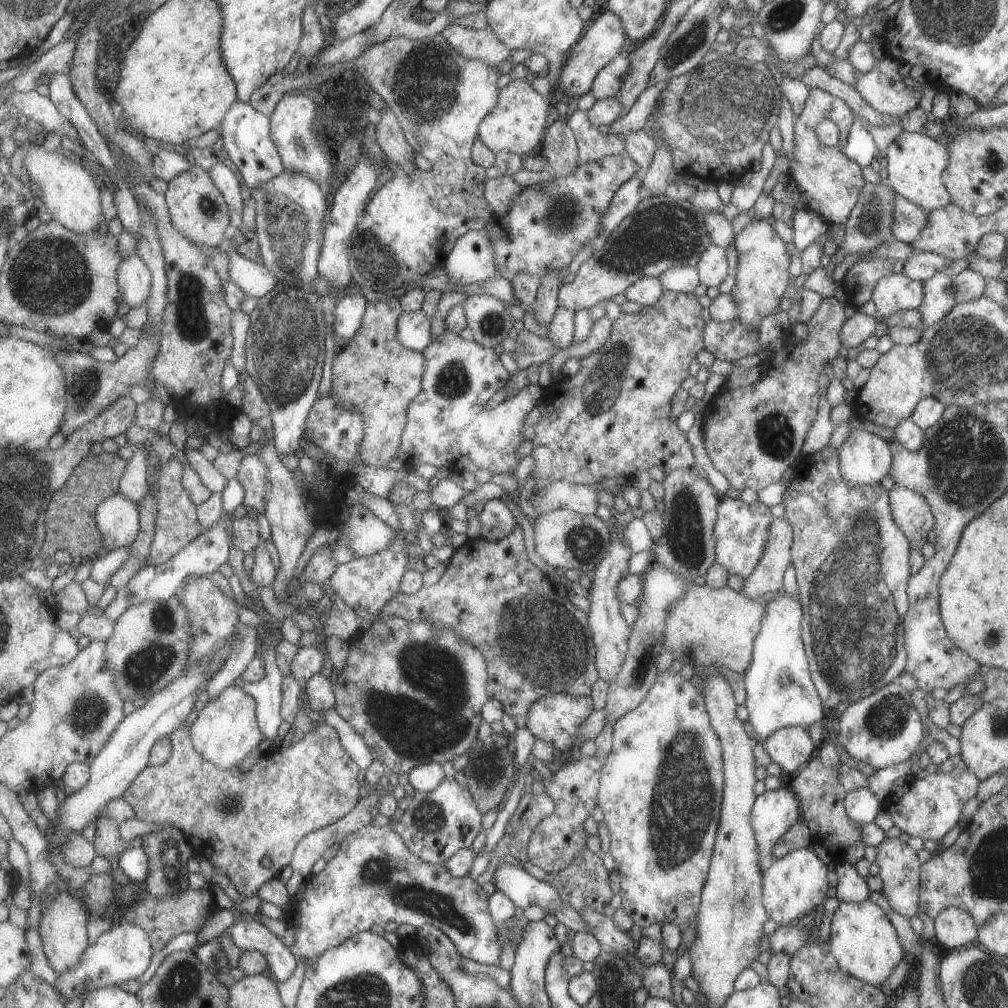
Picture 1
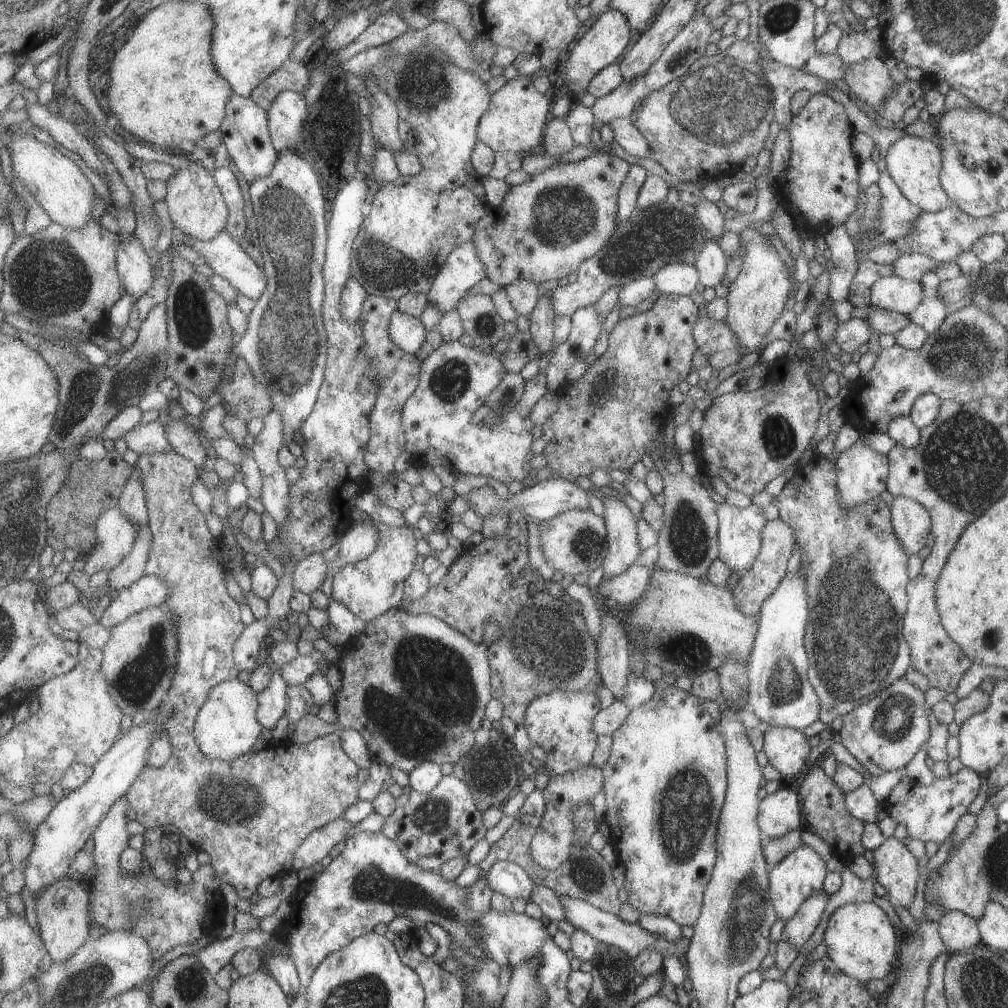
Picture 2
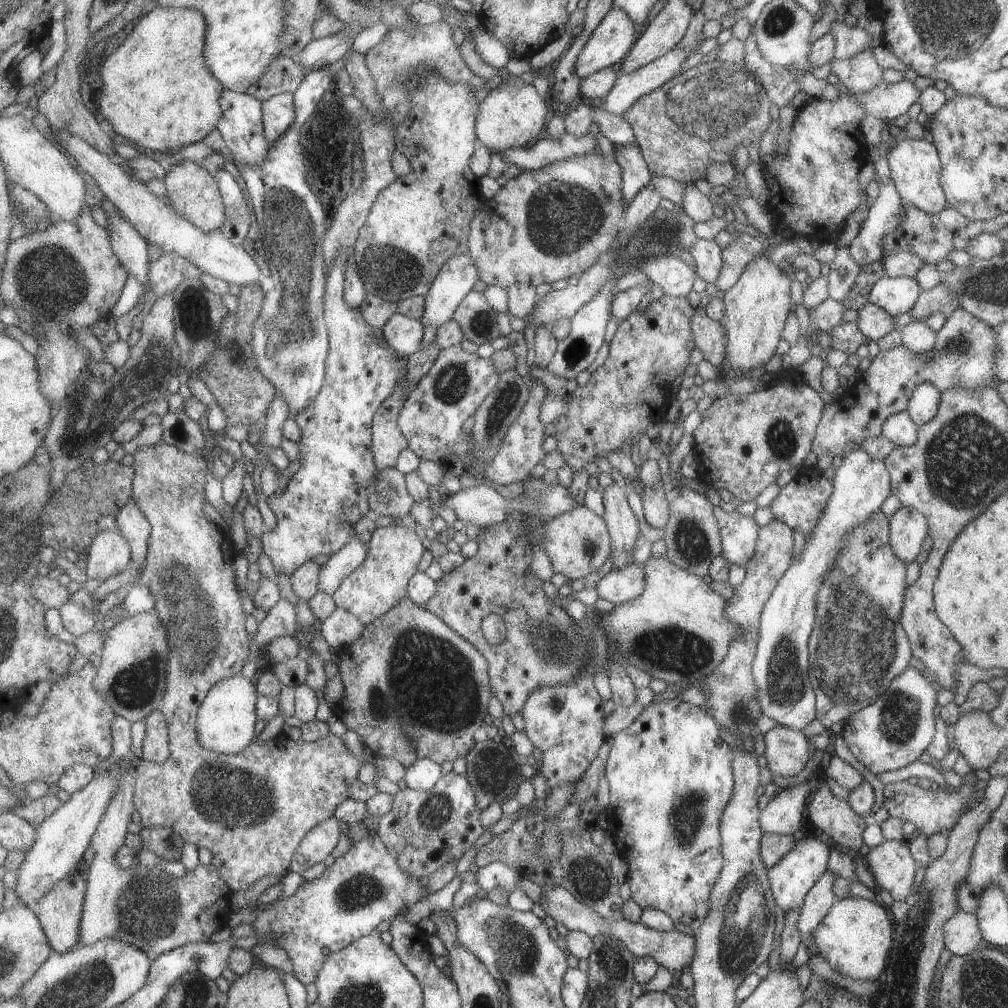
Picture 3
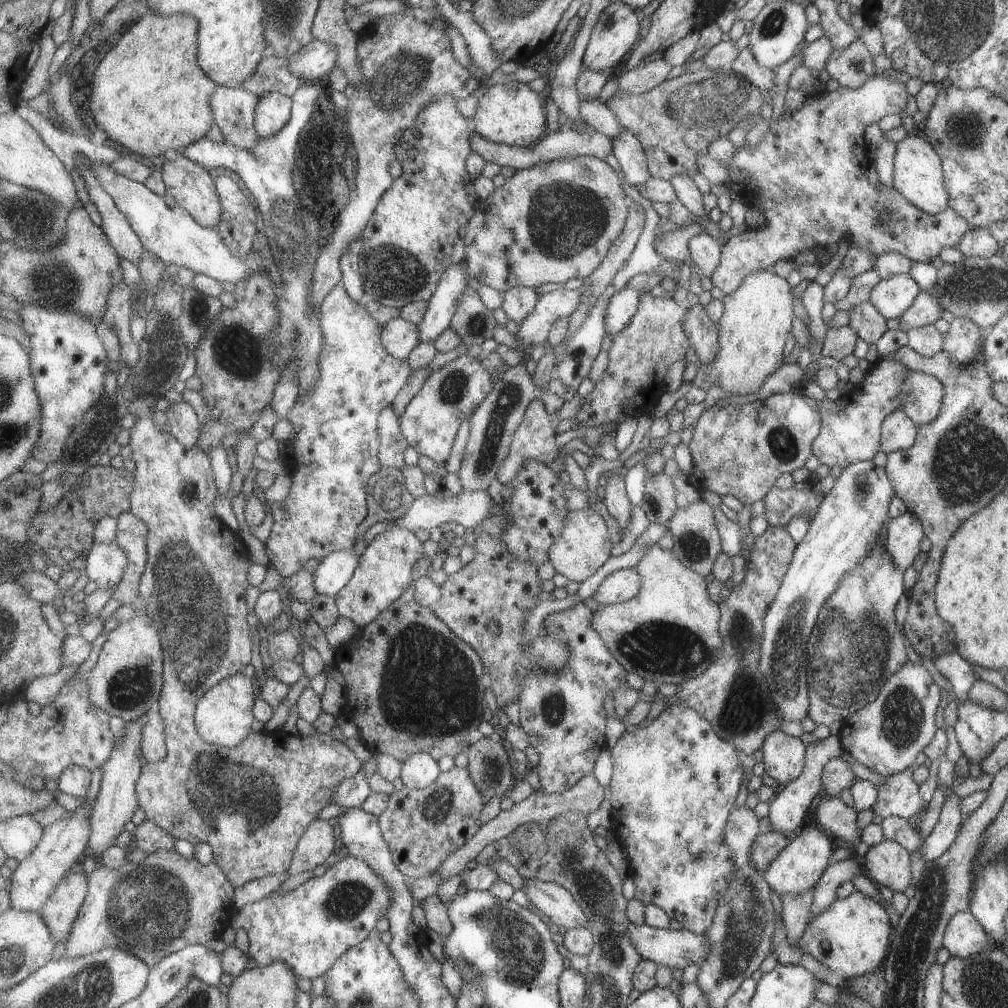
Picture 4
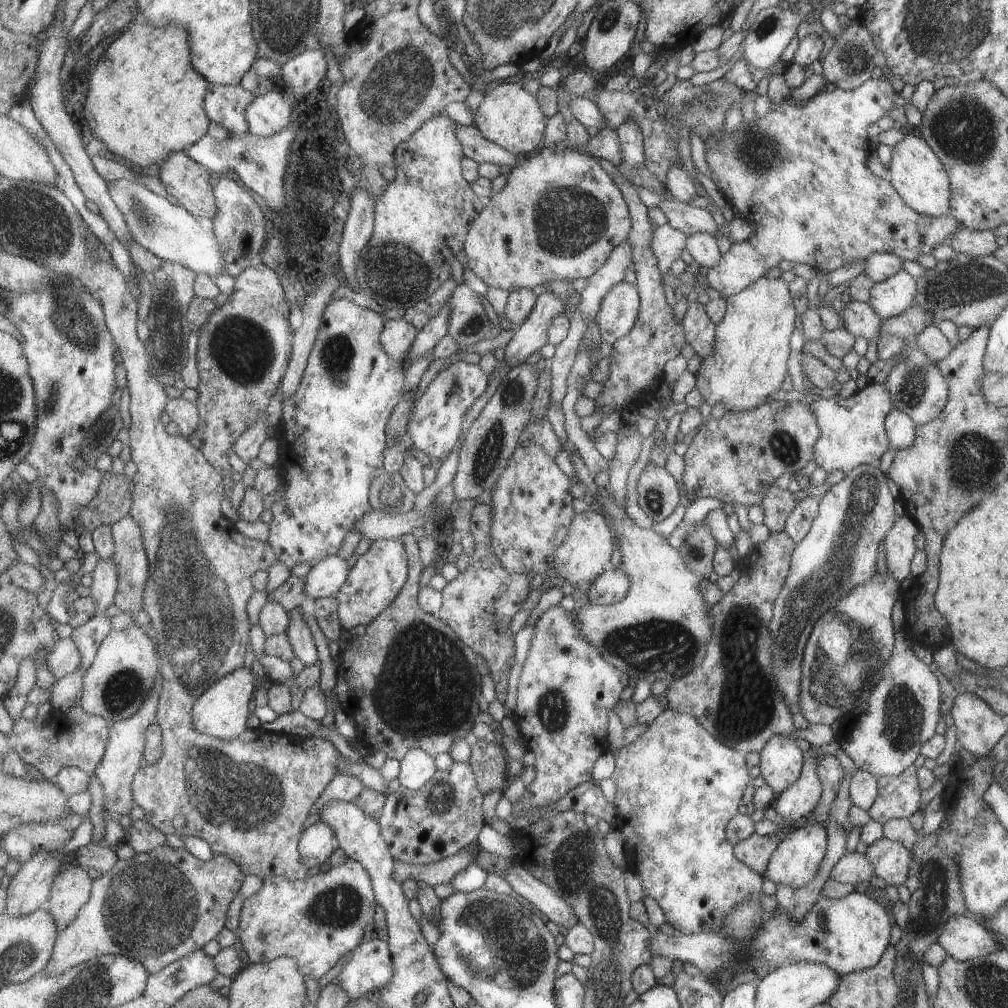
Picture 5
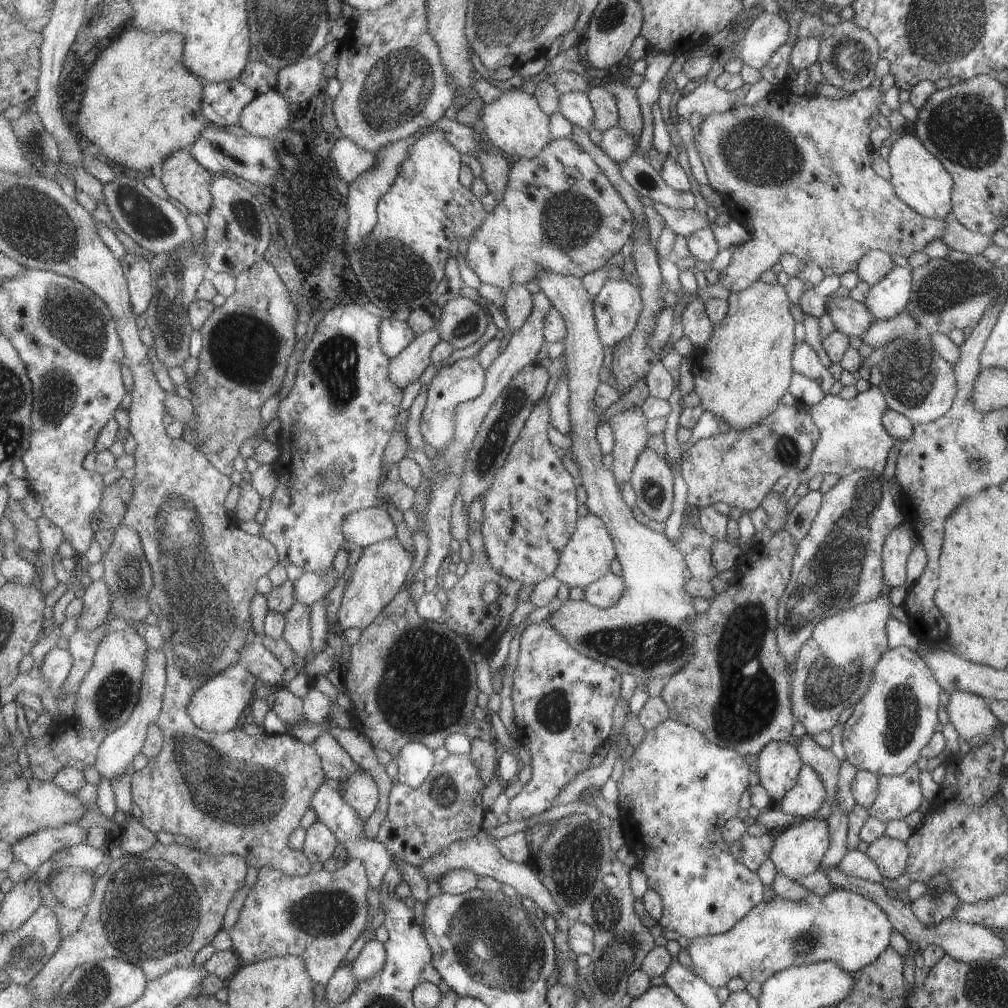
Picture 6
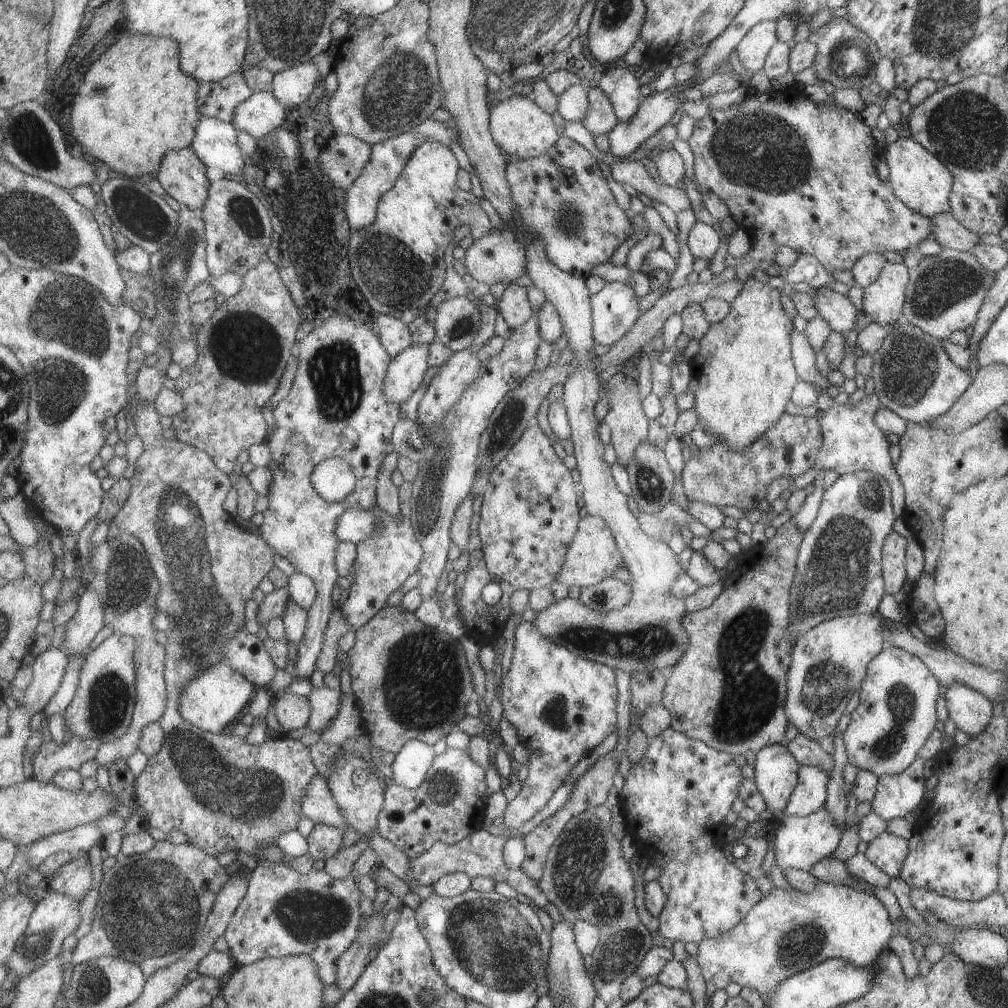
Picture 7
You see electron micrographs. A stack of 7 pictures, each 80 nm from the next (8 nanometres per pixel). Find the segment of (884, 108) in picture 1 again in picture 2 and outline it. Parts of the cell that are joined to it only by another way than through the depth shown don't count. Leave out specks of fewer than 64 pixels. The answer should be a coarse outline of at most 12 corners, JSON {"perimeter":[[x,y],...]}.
{"perimeter":[[873,55],[844,63],[848,90],[877,114],[893,88]]}

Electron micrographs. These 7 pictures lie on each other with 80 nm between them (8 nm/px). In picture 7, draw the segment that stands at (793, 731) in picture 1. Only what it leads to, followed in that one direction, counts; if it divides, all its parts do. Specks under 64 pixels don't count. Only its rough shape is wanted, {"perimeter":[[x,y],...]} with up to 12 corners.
{"perimeter":[[781,743],[756,752],[752,781],[765,817],[783,810],[798,766]]}

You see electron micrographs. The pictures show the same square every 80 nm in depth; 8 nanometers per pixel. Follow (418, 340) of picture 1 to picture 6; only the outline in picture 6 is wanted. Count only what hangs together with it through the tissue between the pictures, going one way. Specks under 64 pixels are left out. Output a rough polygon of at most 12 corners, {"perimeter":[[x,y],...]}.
{"perimeter":[[383,319],[383,350],[392,359],[417,337],[408,321]]}

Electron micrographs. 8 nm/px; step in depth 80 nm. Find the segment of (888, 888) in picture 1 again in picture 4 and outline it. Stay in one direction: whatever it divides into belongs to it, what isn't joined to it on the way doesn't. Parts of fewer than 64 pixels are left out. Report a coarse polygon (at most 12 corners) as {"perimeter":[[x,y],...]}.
{"perimeter":[[883,839],[864,855],[875,885],[903,892],[909,884],[909,854]]}

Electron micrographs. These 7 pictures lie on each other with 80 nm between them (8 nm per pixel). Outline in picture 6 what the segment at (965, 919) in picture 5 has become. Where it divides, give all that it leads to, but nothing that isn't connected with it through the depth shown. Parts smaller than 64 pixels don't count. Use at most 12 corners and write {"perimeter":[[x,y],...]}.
{"perimeter":[[824,875],[833,887],[874,901],[891,926],[921,950],[935,944],[956,961],[1007,954],[1000,934],[953,917],[923,925],[881,884]]}

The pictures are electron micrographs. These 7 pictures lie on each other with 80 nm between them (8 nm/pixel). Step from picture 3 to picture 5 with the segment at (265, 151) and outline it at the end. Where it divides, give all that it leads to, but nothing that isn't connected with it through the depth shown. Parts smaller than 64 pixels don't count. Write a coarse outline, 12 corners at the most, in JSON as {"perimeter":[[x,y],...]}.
{"perimeter":[[210,84],[206,111],[231,137],[250,132],[256,96],[238,85]]}

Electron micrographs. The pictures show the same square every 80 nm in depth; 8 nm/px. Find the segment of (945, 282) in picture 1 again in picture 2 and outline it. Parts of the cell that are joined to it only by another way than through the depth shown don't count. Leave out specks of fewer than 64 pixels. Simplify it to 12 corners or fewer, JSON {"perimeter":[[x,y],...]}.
{"perimeter":[[935,271],[918,281],[922,302],[907,315],[911,323],[930,335],[940,327],[948,312],[936,297],[940,281]]}

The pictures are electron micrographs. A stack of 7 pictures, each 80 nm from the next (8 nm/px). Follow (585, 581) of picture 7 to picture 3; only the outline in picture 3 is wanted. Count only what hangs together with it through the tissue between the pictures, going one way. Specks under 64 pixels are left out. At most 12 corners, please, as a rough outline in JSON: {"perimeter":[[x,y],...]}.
{"perimeter":[[583,506],[546,522],[543,551],[570,581],[612,551],[608,522]]}

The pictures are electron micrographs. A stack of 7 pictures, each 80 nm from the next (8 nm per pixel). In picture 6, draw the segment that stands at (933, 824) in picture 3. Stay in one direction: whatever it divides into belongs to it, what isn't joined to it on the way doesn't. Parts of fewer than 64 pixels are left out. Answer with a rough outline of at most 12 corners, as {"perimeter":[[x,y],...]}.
{"perimeter":[[919,771],[877,776],[868,816],[888,823],[921,802]]}

